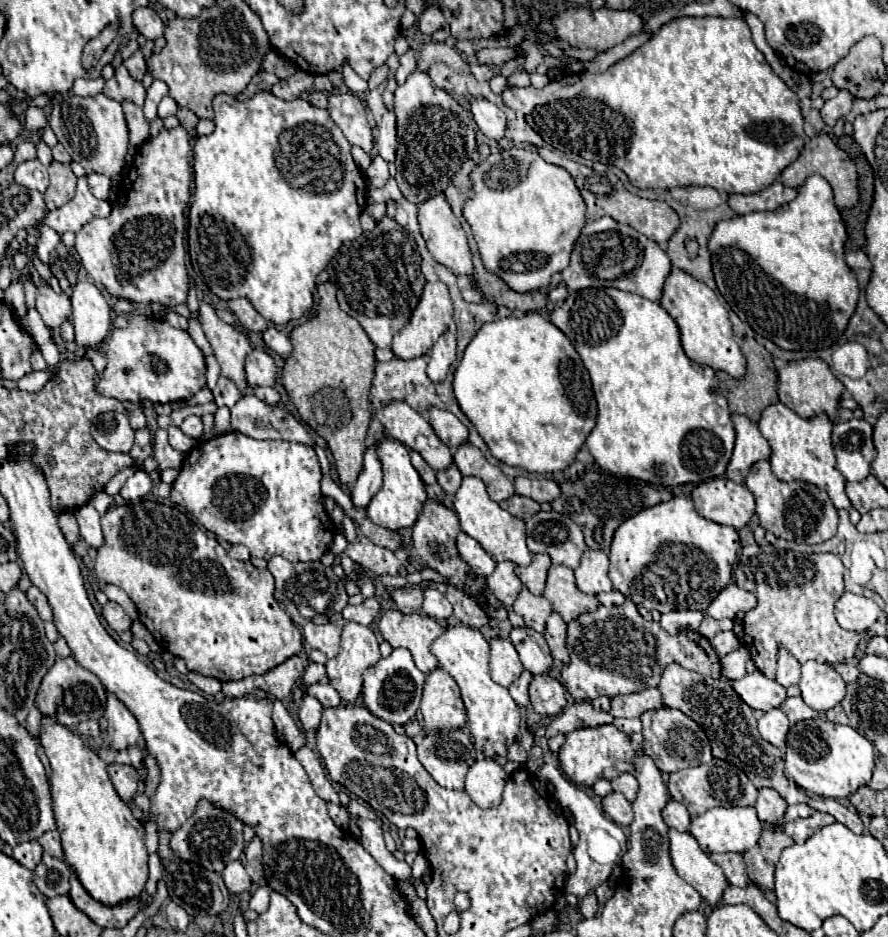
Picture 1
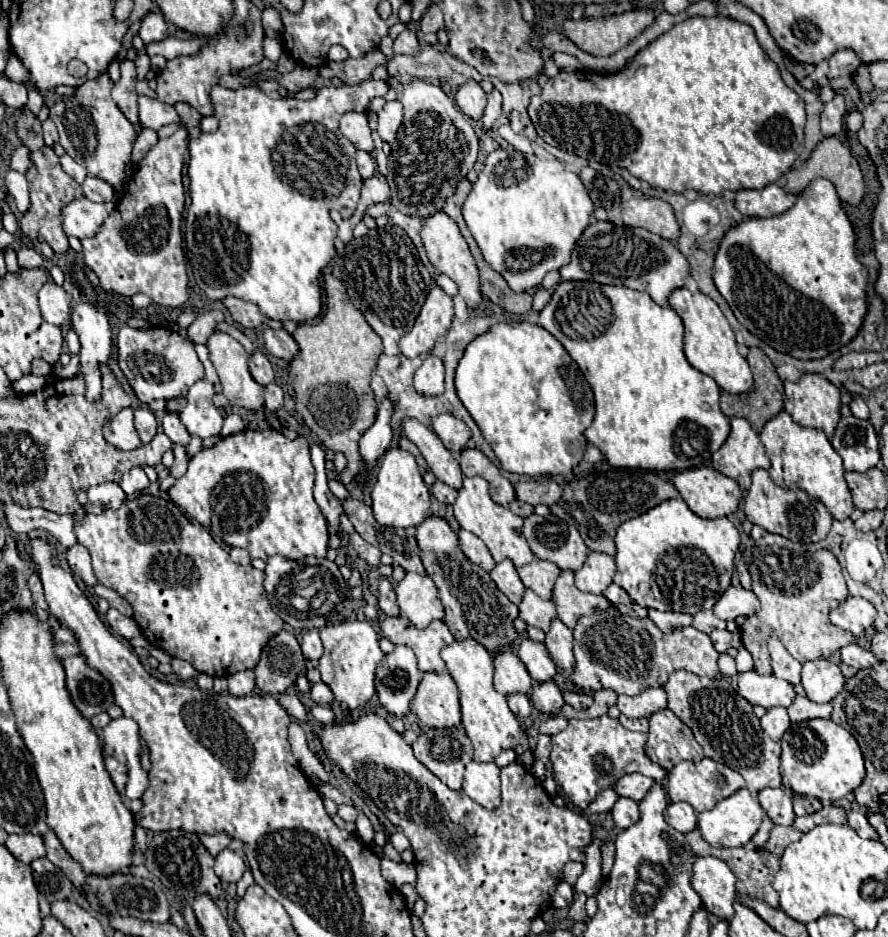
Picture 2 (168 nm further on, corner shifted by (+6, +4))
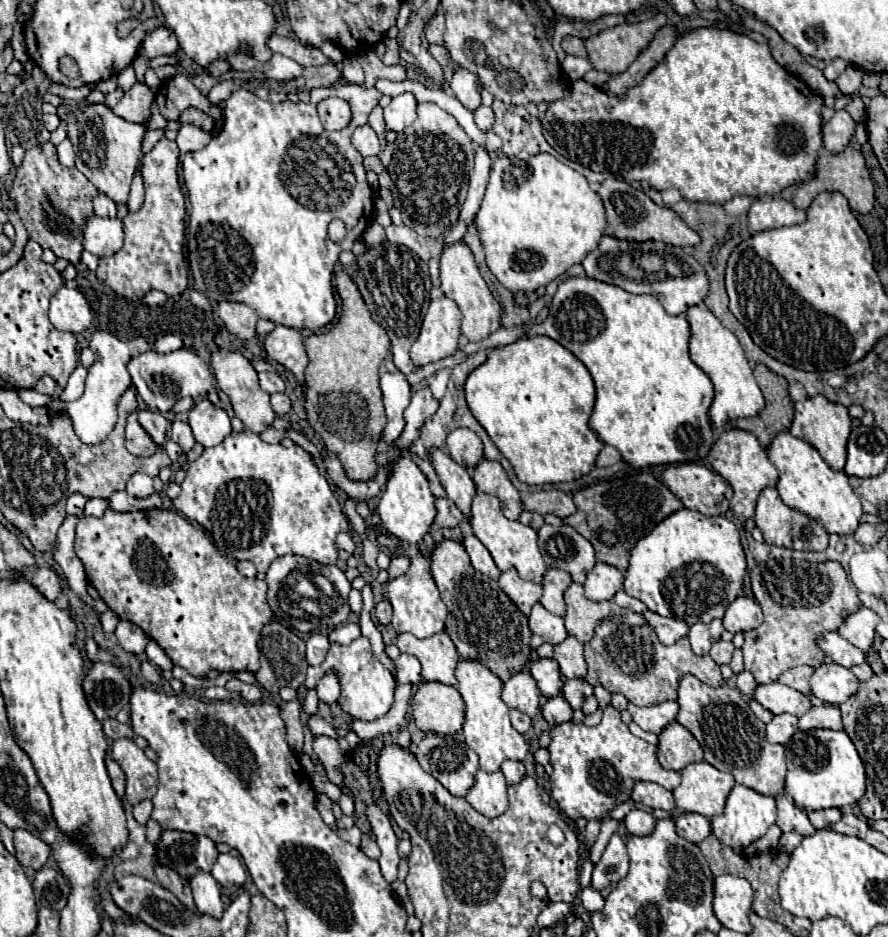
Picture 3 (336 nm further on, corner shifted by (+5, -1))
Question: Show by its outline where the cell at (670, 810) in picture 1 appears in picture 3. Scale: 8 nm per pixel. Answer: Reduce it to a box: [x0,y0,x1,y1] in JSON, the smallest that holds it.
[676,813,710,843]

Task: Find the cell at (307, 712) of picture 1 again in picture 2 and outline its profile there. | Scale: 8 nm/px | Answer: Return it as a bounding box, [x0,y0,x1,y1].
[311,682,333,706]

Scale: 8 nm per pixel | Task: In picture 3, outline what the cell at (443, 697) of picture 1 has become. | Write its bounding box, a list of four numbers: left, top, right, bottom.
[412,681,464,735]

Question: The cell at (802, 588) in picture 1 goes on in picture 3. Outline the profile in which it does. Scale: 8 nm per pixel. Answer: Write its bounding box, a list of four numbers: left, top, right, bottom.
[742,561,860,685]

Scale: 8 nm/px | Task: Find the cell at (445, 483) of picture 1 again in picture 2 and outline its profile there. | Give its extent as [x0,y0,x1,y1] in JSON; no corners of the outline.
[431,482,457,504]

